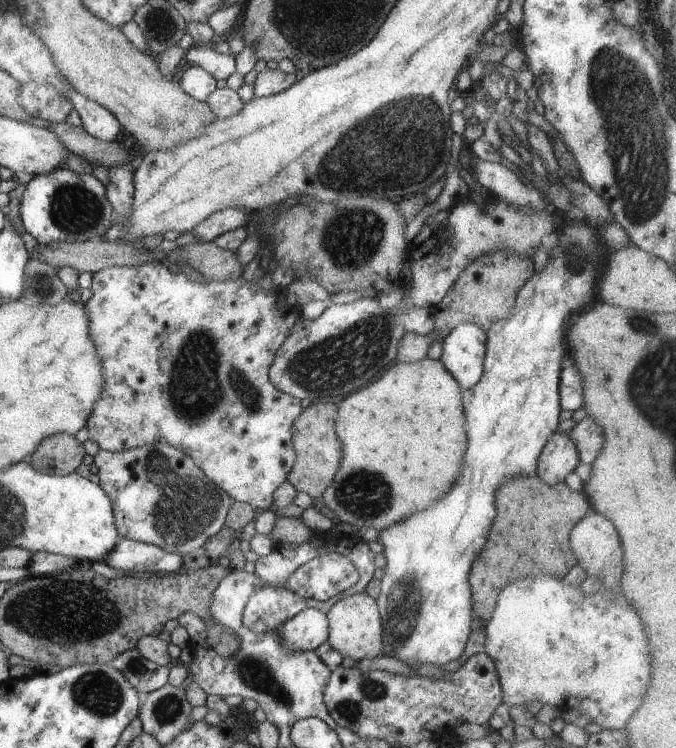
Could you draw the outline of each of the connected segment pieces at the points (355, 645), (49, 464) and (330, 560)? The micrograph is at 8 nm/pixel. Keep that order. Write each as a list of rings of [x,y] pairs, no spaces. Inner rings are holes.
[[[356,593],[348,595],[327,612],[328,617],[328,638],[326,642],[334,650],[342,654],[344,658],[351,658],[355,662],[360,660],[377,658],[384,655],[384,630],[382,628],[382,617],[379,613],[377,599],[372,598],[368,593]]]
[[[62,432],[42,440],[27,461],[36,472],[67,475],[74,473],[85,455],[83,443],[74,434]]]
[[[324,553],[300,566],[284,582],[284,588],[286,590],[292,590],[292,592],[300,595],[304,599],[327,601],[328,599],[333,599],[341,592],[352,588],[359,578],[360,574],[358,569],[345,555],[341,553]]]

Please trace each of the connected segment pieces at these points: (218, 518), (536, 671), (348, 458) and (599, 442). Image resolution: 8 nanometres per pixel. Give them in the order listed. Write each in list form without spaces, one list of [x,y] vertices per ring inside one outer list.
[[[147,444],[117,453],[100,449],[93,459],[98,468],[99,485],[112,501],[116,530],[121,538],[150,543],[169,553],[185,555],[200,549],[225,525],[228,510],[235,501],[218,488],[192,458],[170,444]]]
[[[538,574],[538,576],[526,576],[522,580],[512,582],[508,588],[504,588],[498,596],[498,602],[491,616],[490,622],[484,627],[486,630],[485,653],[494,661],[500,686],[502,687],[503,702],[508,706],[527,706],[529,702],[542,702],[542,704],[550,704],[550,706],[558,706],[561,710],[571,709],[578,710],[582,714],[586,714],[590,718],[590,722],[596,722],[598,726],[606,729],[624,729],[626,722],[632,718],[646,696],[646,690],[650,686],[650,672],[652,672],[652,656],[650,656],[650,648],[648,648],[648,634],[644,632],[646,626],[642,622],[642,618],[638,616],[638,612],[626,602],[624,594],[620,592],[610,592],[606,588],[601,587],[596,594],[587,596],[580,590],[580,586],[566,586],[560,578],[554,576],[546,576],[546,574]]]
[[[440,359],[398,363],[362,388],[337,400],[335,431],[342,444],[342,460],[332,484],[324,491],[326,506],[338,520],[358,527],[382,531],[406,516],[428,508],[450,490],[462,470],[466,450],[463,390]]]
[[[586,417],[570,430],[570,440],[574,442],[579,456],[579,463],[592,464],[602,451],[604,436],[602,426]]]

